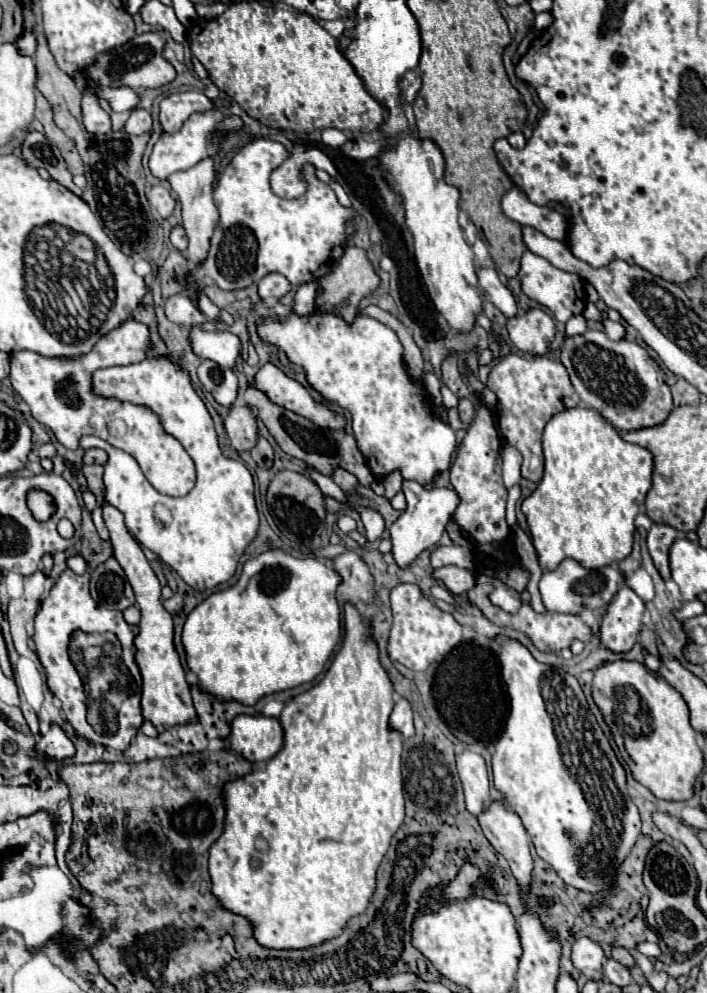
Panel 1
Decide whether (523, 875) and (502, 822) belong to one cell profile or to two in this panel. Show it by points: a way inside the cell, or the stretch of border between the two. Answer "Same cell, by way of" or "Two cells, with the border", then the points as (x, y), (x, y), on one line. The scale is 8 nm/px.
Same cell, by way of (523, 874)

